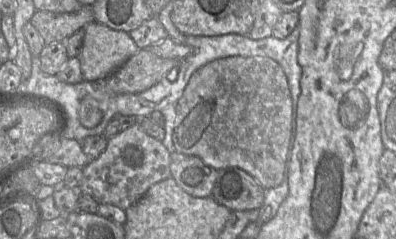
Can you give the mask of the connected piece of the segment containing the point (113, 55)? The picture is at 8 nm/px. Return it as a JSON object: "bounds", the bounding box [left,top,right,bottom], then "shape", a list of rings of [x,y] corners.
{"bounds":[78,21,139,81],"shape":[[[95,21],[89,23],[84,28],[83,45],[78,55],[83,79],[95,81],[107,77],[139,50],[128,32],[114,30]]]}

